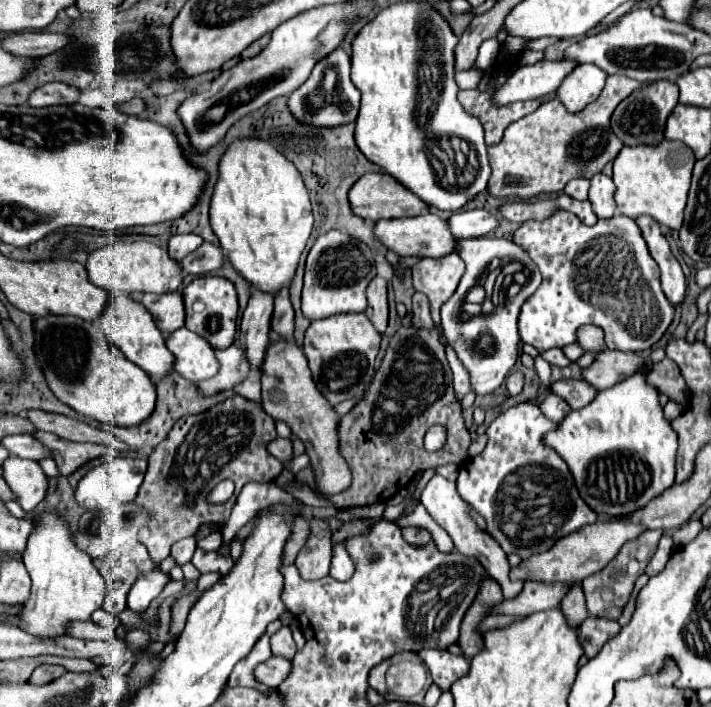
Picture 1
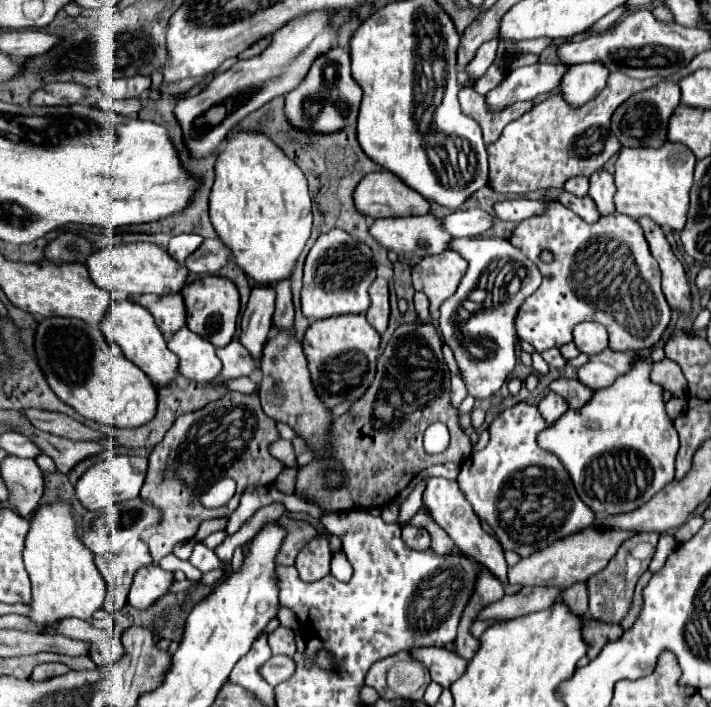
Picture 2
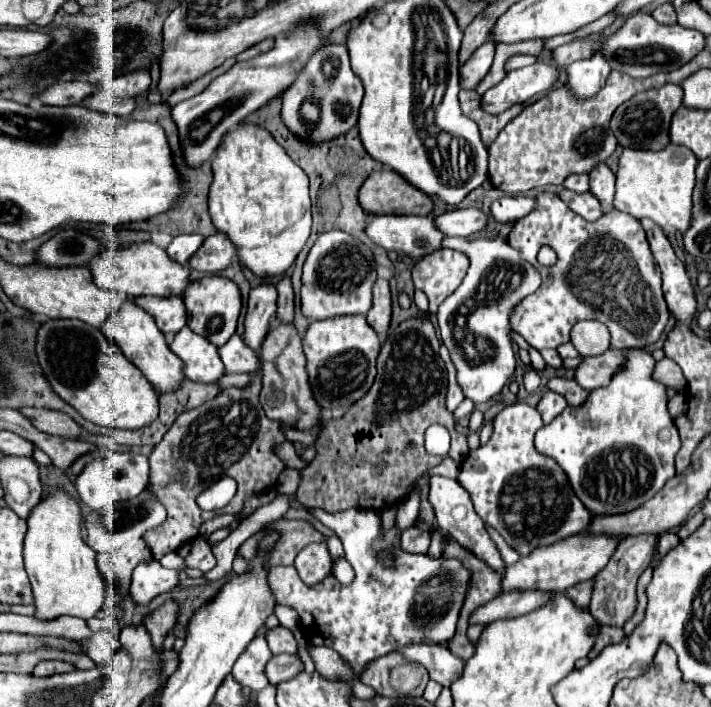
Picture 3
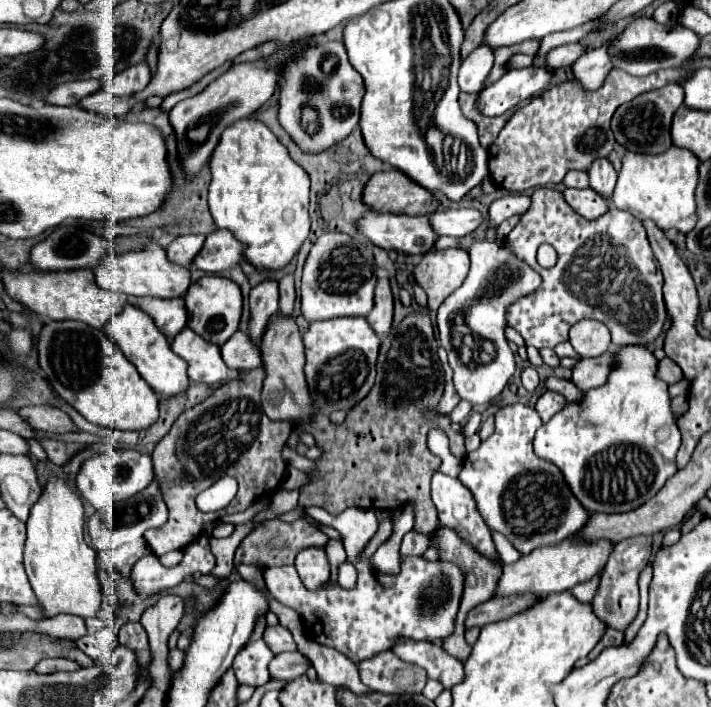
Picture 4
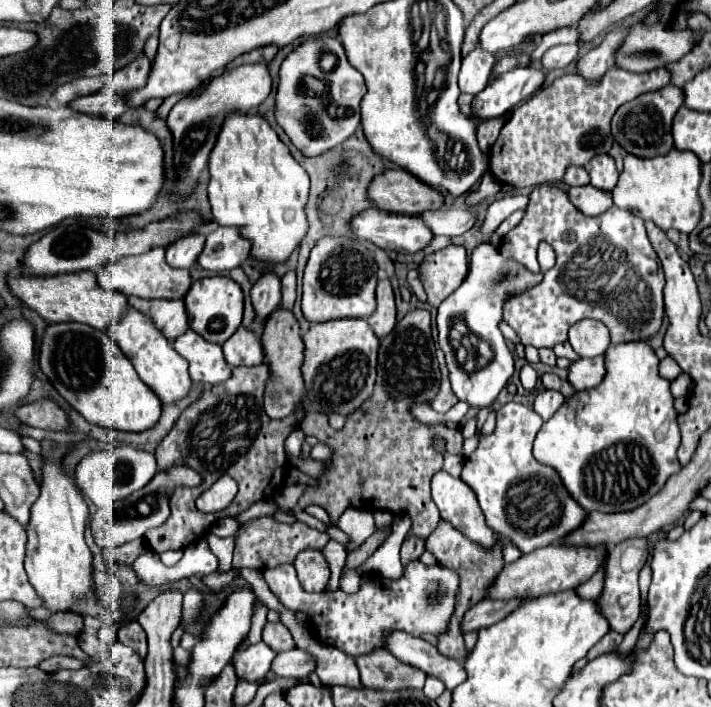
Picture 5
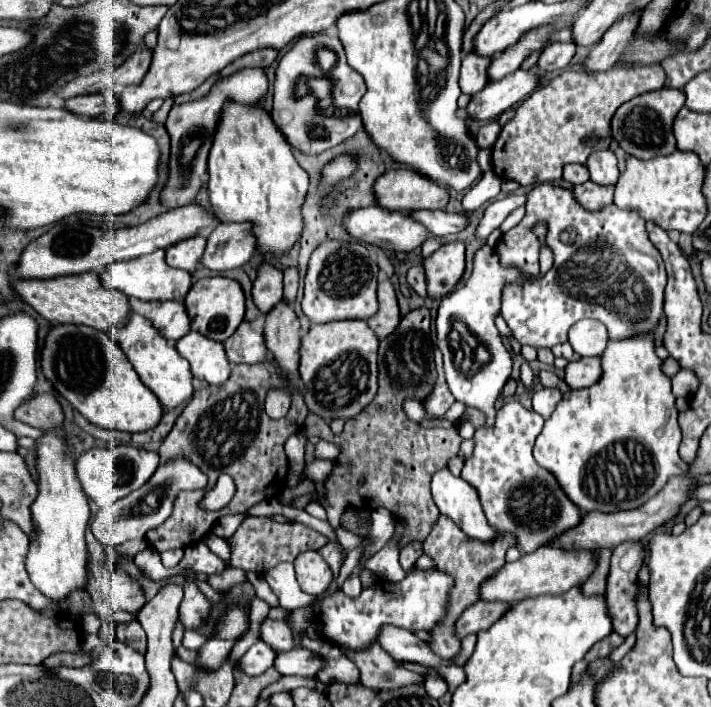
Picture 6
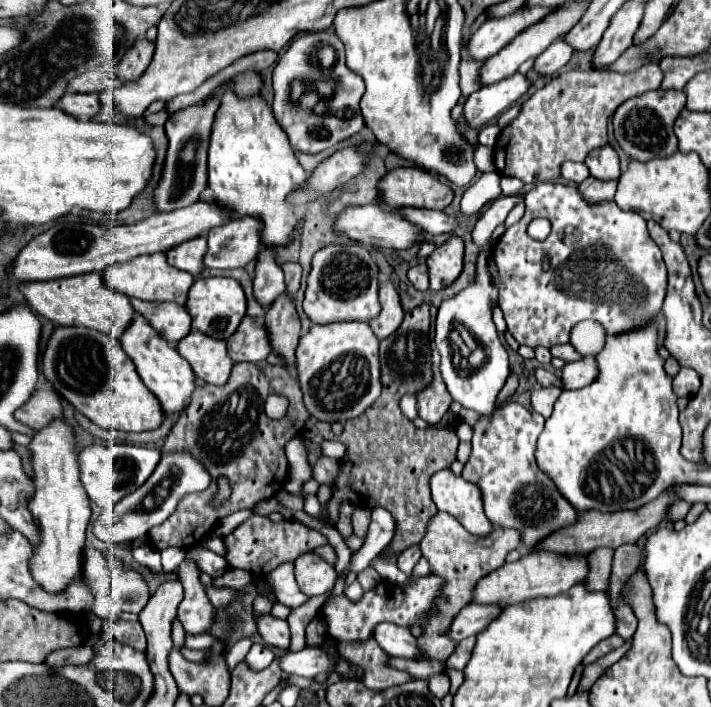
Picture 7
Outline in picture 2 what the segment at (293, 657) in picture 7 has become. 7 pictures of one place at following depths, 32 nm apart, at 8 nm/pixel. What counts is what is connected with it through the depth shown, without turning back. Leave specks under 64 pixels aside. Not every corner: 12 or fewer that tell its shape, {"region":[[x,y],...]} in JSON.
{"region":[[272,656],[260,666],[260,676],[270,686],[292,676],[296,668],[288,656]]}

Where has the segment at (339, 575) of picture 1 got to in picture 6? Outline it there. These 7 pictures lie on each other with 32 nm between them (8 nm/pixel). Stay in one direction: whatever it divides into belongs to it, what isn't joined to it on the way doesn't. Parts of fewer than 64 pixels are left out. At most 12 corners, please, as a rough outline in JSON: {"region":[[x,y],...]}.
{"region":[[346,578],[342,592],[348,596],[360,594],[360,578]]}

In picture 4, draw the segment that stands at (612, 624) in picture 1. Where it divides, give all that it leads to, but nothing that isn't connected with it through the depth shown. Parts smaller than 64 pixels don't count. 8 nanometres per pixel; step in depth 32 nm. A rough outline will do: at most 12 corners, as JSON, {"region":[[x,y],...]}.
{"region":[[606,628],[600,642],[588,654],[596,658],[604,648],[624,642],[622,630]]}

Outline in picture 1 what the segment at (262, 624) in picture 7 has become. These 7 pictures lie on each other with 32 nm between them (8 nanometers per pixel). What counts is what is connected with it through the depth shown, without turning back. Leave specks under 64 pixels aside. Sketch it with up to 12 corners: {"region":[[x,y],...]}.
{"region":[[288,626],[272,634],[272,654],[292,660],[298,652]]}

